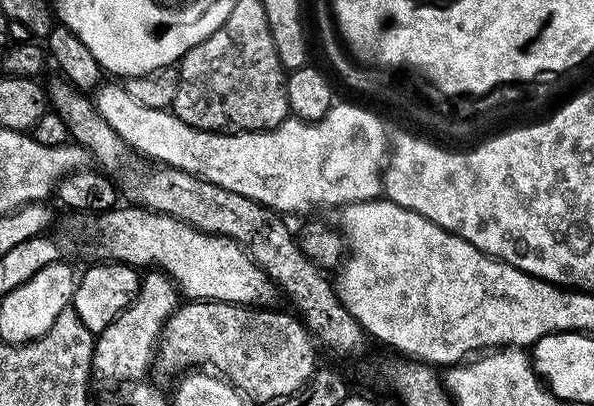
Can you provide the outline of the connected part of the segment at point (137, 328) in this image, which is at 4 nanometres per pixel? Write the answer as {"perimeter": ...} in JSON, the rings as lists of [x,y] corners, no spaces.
{"perimeter":[[[150,270],[141,277],[138,294],[134,301],[112,322],[112,326],[97,333],[94,341],[93,375],[107,380],[110,386],[118,386],[123,382],[138,382],[146,371],[151,371],[156,360],[158,342],[166,319],[174,313],[180,303],[180,293],[173,280],[164,272]]]}

